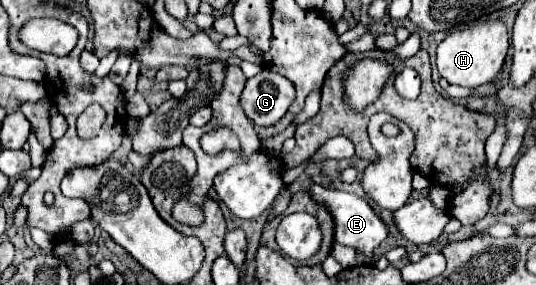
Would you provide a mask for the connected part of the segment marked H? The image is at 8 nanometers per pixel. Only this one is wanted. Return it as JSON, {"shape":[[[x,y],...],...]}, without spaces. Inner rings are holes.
{"shape":[[[485,21],[475,27],[455,31],[437,45],[439,75],[445,77],[449,83],[461,87],[479,87],[483,83],[489,83],[501,71],[509,47],[507,41],[509,41],[509,33],[503,21]]]}

